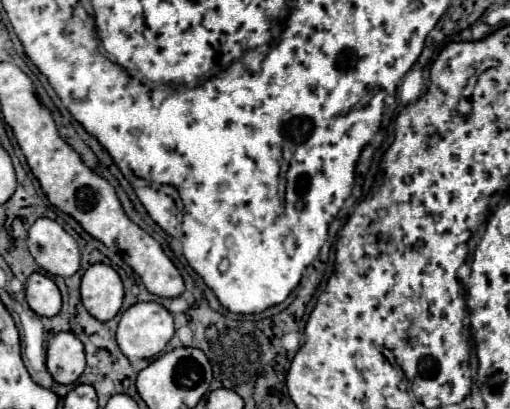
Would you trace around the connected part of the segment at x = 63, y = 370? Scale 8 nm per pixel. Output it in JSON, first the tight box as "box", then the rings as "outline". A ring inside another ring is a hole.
{"box":[46,333,86,385],"outline":[[[58,333],[46,349],[46,369],[56,383],[70,385],[86,367],[84,345],[74,333]]]}

